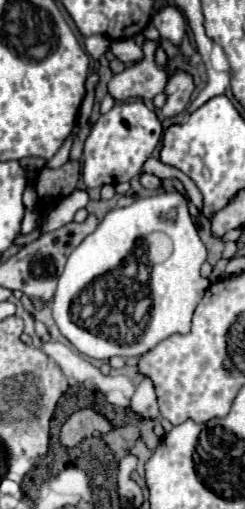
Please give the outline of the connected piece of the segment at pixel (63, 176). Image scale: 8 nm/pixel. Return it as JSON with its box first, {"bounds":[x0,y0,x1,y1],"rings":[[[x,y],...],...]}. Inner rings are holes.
{"bounds":[36,160,80,198],"rings":[[[70,160],[58,170],[50,170],[50,168],[42,170],[36,180],[36,192],[40,194],[40,198],[46,198],[48,194],[56,194],[56,196],[72,194],[76,190],[78,180],[80,180],[80,162]]]}

